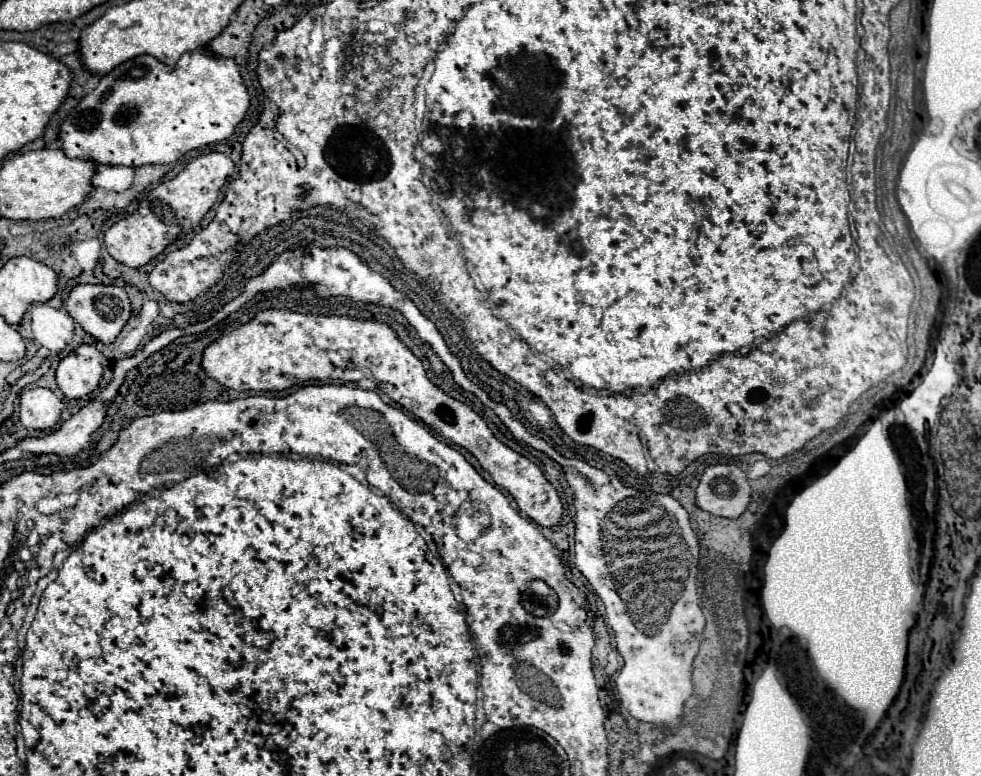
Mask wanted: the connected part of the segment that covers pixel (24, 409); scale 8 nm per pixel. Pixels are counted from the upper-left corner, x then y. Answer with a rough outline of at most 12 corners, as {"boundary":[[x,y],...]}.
{"boundary":[[24,389],[20,423],[50,429],[58,423],[62,399],[50,389]]}

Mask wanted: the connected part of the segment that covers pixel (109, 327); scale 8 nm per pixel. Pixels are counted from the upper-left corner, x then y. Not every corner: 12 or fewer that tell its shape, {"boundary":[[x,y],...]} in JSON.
{"boundary":[[76,285],[66,311],[112,343],[132,313],[124,287]]}

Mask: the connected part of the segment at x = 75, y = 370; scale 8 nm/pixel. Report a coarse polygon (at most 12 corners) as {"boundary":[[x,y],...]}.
{"boundary":[[80,345],[56,369],[68,399],[92,393],[102,379],[102,353]]}

